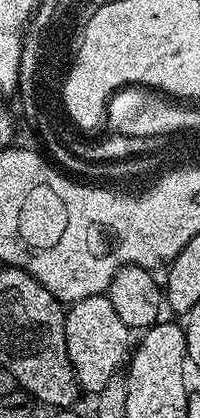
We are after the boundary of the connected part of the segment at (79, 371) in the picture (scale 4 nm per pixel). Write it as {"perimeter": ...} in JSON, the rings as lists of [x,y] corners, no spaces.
{"perimeter":[[[107,295],[87,297],[71,302],[64,322],[66,323],[66,351],[76,372],[76,382],[85,394],[95,395],[106,387],[109,379],[117,376],[130,353],[130,331],[114,311]]]}

